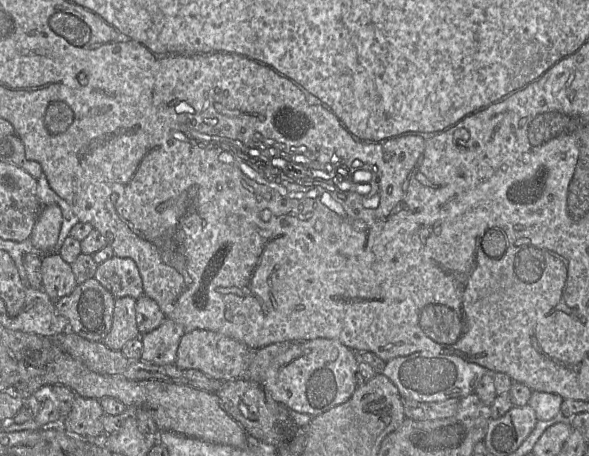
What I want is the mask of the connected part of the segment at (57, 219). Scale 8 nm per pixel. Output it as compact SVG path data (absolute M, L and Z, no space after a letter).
M55 205L44 207L38 215L30 240L39 254L54 252L62 224L61 209Z

